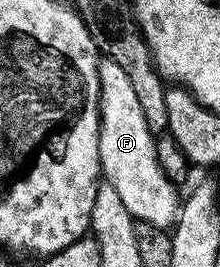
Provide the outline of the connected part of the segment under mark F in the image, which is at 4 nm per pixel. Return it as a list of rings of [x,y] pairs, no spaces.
[[[102,61],[101,72],[101,172],[104,181],[127,204],[127,212],[141,224],[162,232],[176,227],[179,219],[177,190],[169,183],[157,159],[155,135],[147,128],[143,108],[123,68],[114,62]]]

